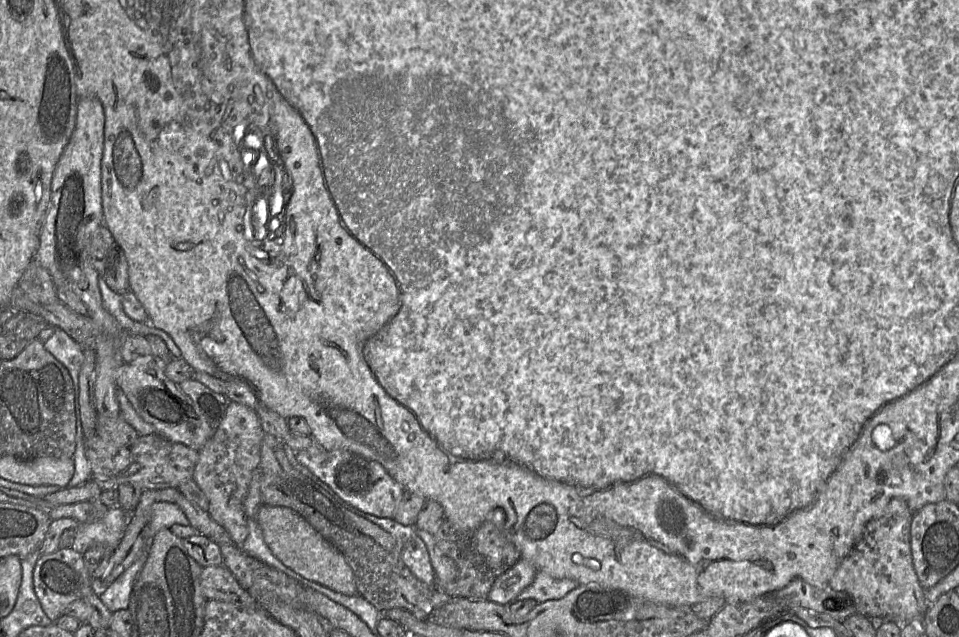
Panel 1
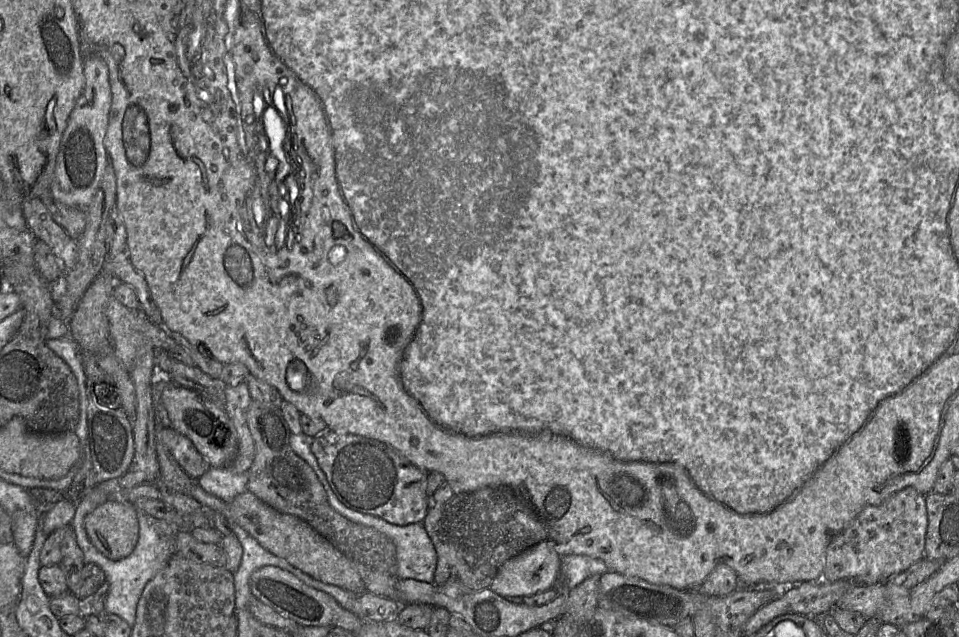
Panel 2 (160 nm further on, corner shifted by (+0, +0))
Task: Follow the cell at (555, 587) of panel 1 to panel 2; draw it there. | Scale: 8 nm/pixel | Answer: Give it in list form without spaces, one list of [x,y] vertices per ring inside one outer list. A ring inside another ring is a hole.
[[[569,555],[562,557],[560,579],[556,585],[559,589],[561,578],[565,577],[565,590],[569,591],[576,588],[589,577],[608,571],[604,561],[586,555]]]

